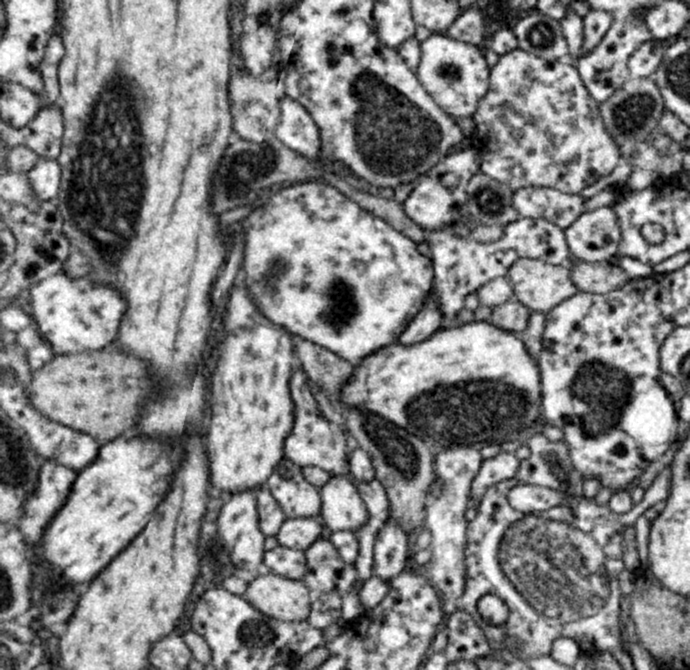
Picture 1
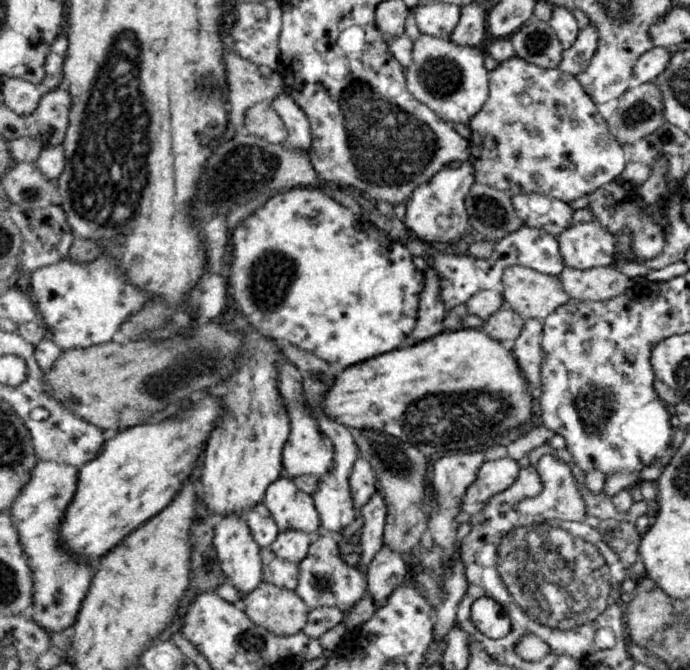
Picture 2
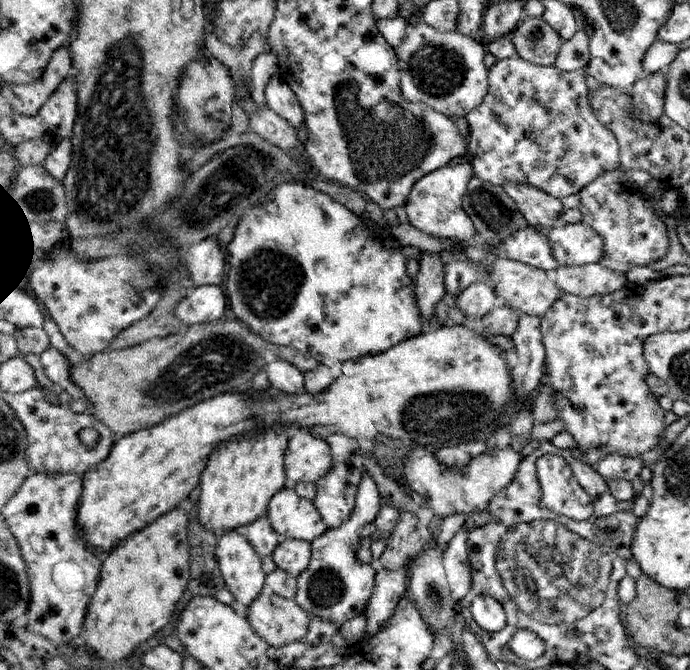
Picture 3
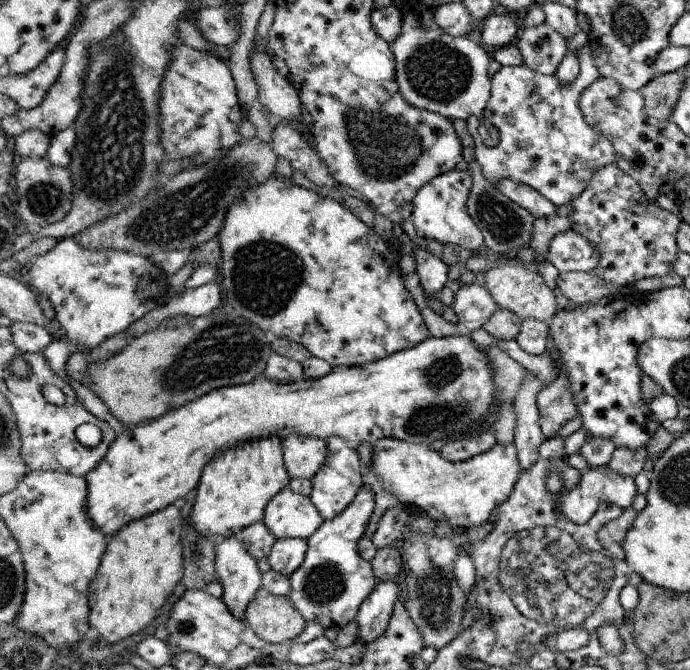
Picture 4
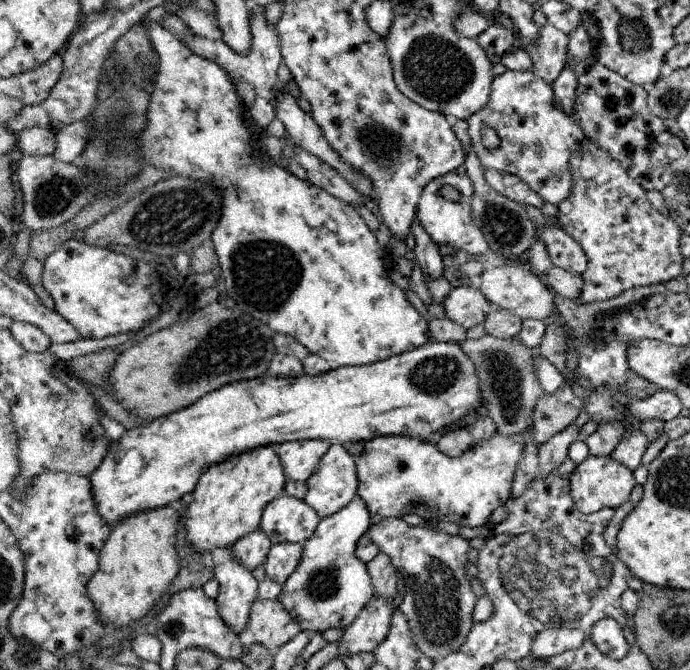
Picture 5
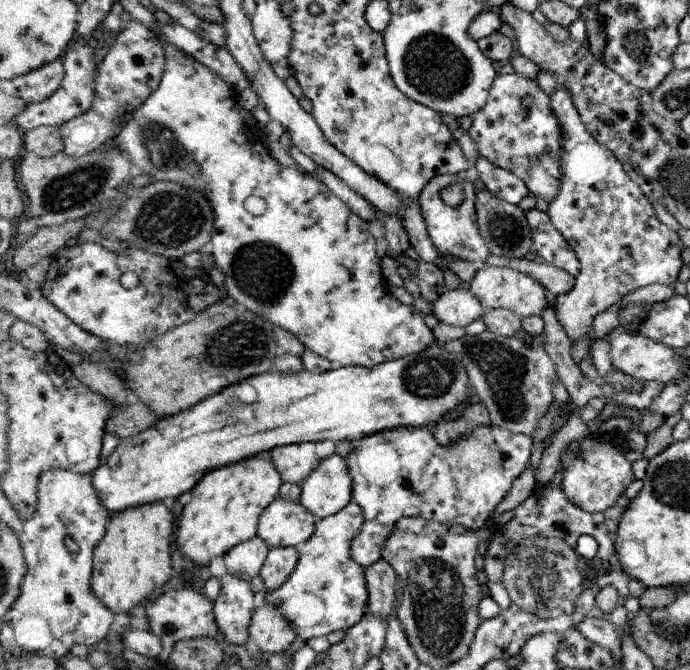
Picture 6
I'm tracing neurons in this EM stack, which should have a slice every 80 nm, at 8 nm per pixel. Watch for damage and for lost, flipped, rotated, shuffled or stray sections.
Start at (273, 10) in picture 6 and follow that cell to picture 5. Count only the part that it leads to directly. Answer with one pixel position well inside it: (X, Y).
(259, 68)

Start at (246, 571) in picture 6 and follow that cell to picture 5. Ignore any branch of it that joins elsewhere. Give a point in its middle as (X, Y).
(252, 551)

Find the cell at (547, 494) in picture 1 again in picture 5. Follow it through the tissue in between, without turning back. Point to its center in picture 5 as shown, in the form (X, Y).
(599, 483)

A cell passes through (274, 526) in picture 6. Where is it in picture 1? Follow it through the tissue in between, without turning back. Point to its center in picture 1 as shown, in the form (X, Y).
(298, 499)

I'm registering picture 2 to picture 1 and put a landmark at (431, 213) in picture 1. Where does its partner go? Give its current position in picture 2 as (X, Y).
(429, 221)

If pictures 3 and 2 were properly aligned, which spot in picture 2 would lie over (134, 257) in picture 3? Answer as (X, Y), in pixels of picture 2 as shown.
(132, 252)

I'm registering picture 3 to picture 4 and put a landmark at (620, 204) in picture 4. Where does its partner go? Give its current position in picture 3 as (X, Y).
(618, 199)

